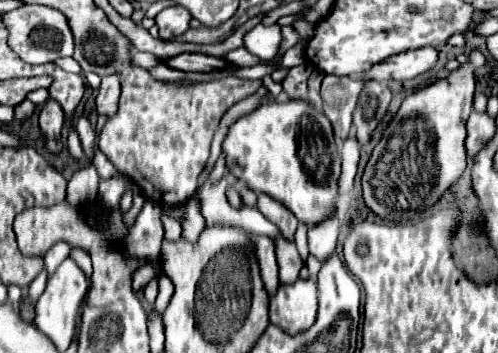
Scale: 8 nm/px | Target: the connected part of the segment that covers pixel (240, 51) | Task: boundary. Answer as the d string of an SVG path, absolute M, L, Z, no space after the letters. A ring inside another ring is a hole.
M240 46L236 50L230 50L228 54L224 54L224 60L232 62L232 64L240 64L240 66L252 66L252 64L260 62L260 58L256 58L254 54L250 54L244 46Z

